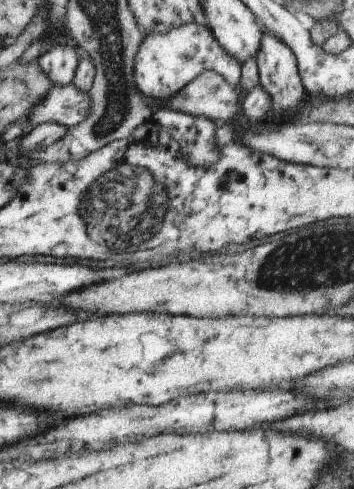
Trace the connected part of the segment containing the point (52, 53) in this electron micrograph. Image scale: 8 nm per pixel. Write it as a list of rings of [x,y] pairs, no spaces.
[[[54,46],[37,58],[41,70],[52,85],[64,87],[72,84],[77,64],[73,51],[69,46]]]

